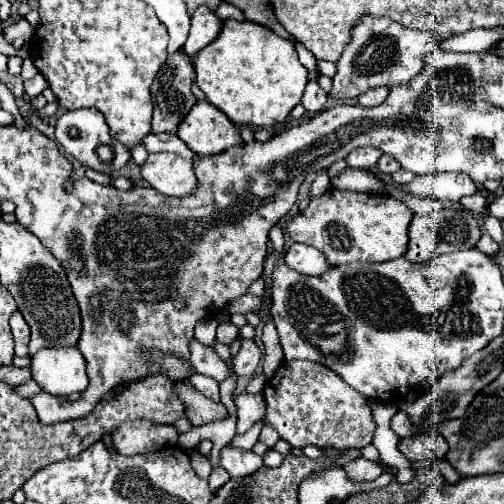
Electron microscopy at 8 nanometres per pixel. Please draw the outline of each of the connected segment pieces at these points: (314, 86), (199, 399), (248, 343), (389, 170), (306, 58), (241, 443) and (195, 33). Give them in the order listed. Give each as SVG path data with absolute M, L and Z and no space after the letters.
M315 78L307 84L301 104L305 106L305 112L309 116L315 116L315 114L321 114L323 110L327 110L327 94L319 88L319 84L317 84Z
M175 382L175 390L187 408L187 420L193 426L203 426L209 422L229 418L227 408L221 402L213 402L199 394L189 382Z
M243 340L241 350L237 352L235 360L233 360L233 372L237 376L245 376L251 378L259 366L261 360L261 350L253 340Z
M383 154L383 156L379 158L379 162L377 162L377 168L379 168L379 172L383 172L383 174L393 174L393 172L399 170L399 162L397 162L393 156Z
M295 44L295 50L299 54L299 62L313 74L313 76L319 76L319 70L317 70L317 58L313 58L311 52L307 52L301 44Z
M263 420L255 422L253 428L251 428L249 432L245 432L243 436L235 436L235 438L231 440L231 444L237 446L237 448L243 448L243 450L251 450L251 448L257 444L257 440L259 440L261 430L263 430Z
M199 6L191 16L191 30L183 46L185 52L193 58L199 50L203 50L209 42L217 38L219 30L221 30L221 20L207 6Z

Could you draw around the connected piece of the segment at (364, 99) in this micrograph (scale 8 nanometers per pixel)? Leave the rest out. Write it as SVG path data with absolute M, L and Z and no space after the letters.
M373 88L373 90L365 92L365 94L361 94L361 96L357 98L357 104L359 104L359 106L367 106L367 108L379 106L379 104L387 98L387 94L389 94L387 88Z

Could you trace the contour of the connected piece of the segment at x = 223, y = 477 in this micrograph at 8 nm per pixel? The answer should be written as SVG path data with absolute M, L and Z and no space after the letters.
M217 466L217 468L213 468L213 472L209 476L209 484L213 490L219 490L229 478L231 476L227 476L227 470L223 470L223 466Z

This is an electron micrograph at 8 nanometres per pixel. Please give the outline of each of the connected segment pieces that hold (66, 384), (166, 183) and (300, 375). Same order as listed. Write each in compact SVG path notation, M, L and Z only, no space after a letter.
M43 348L33 356L33 380L53 396L83 392L89 384L85 358L77 348Z
M171 152L149 154L141 174L155 190L175 198L195 194L199 186L199 180L195 178L193 160L179 158Z
M293 360L293 362L281 362L275 376L265 382L263 396L267 402L265 422L271 424L283 440L287 440L291 446L305 448L309 444L313 446L333 446L333 448L363 448L371 444L375 422L371 418L371 402L355 392L351 386L347 386L335 372L325 368L323 364L309 362L309 360Z

